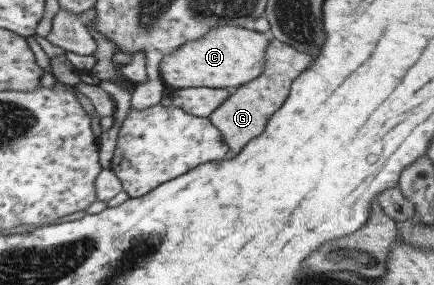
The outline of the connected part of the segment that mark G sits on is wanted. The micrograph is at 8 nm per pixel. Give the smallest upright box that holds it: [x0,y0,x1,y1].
[209,35,312,157]

